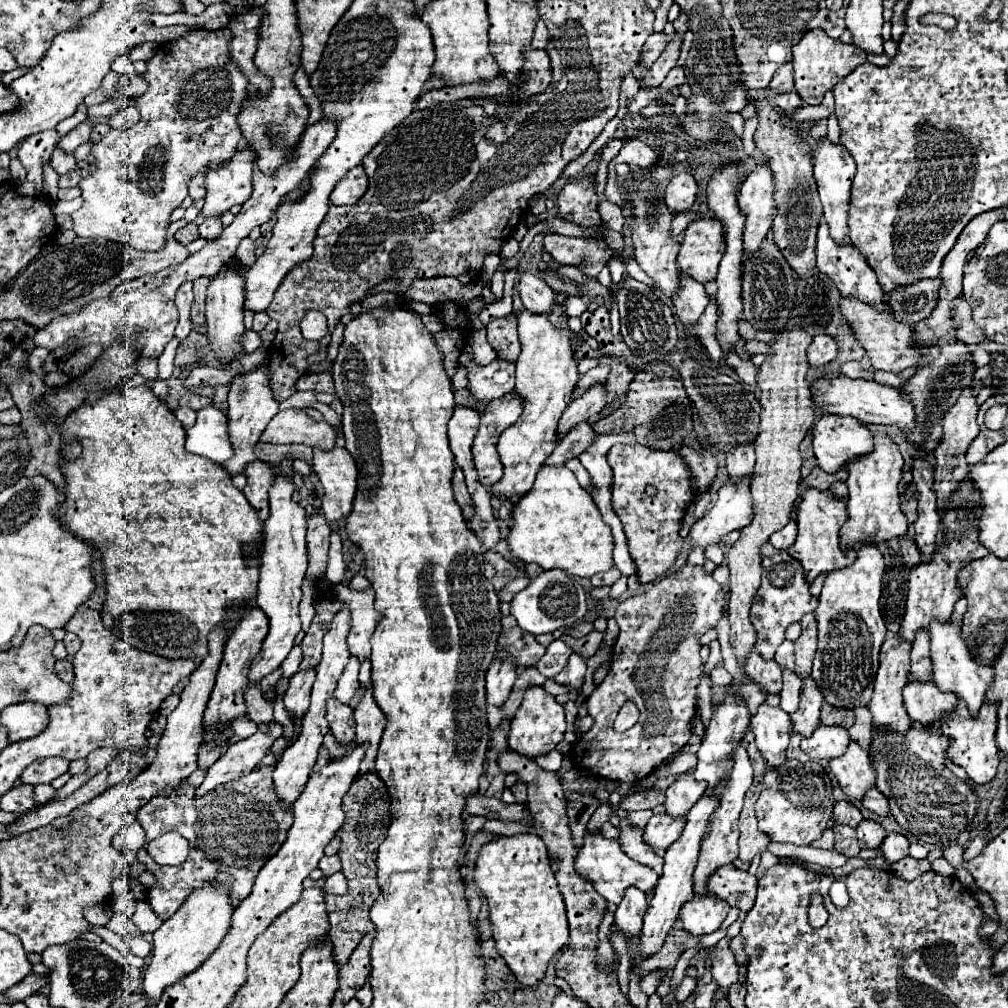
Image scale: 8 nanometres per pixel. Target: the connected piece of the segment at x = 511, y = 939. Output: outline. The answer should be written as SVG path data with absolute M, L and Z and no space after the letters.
M524 833L500 837L480 849L474 883L482 889L490 907L496 949L524 987L536 985L550 959L568 945L568 921L564 899L550 869L548 849L538 835Z

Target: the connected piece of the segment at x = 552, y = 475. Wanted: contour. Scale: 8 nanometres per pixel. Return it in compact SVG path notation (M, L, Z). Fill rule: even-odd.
M564 465L558 467L542 467L542 471L536 477L536 485L532 491L528 491L516 505L512 513L512 527L508 533L508 545L512 549L512 555L524 563L536 563L542 569L564 569L570 575L576 577L592 577L600 571L608 571L614 567L612 549L614 549L614 537L612 529L602 521L602 515L592 501L590 493L580 487L574 473L566 469Z

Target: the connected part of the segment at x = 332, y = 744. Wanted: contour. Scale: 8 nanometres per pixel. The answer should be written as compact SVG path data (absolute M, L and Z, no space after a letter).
M328 732L324 736L323 745L328 749L328 751L331 755L330 758L332 760L340 759L346 753L346 749L344 748L344 746L339 745L335 741L334 736L330 732Z

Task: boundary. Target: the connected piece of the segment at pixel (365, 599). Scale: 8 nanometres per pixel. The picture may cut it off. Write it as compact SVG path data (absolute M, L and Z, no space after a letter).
M348 585L334 587L336 599L344 601L352 613L350 619L350 633L348 633L348 651L360 663L370 657L370 637L382 619L382 615L374 607L374 589L368 587L366 591L354 591Z

